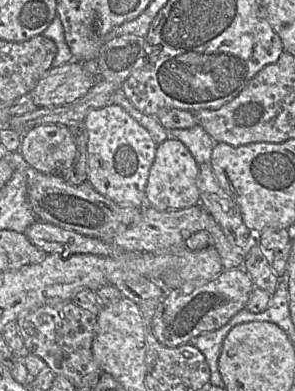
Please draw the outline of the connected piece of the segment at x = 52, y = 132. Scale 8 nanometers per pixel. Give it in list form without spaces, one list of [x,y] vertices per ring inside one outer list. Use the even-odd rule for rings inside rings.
[[[45,124],[23,133],[19,153],[38,171],[63,177],[75,163],[77,146],[68,126]]]

